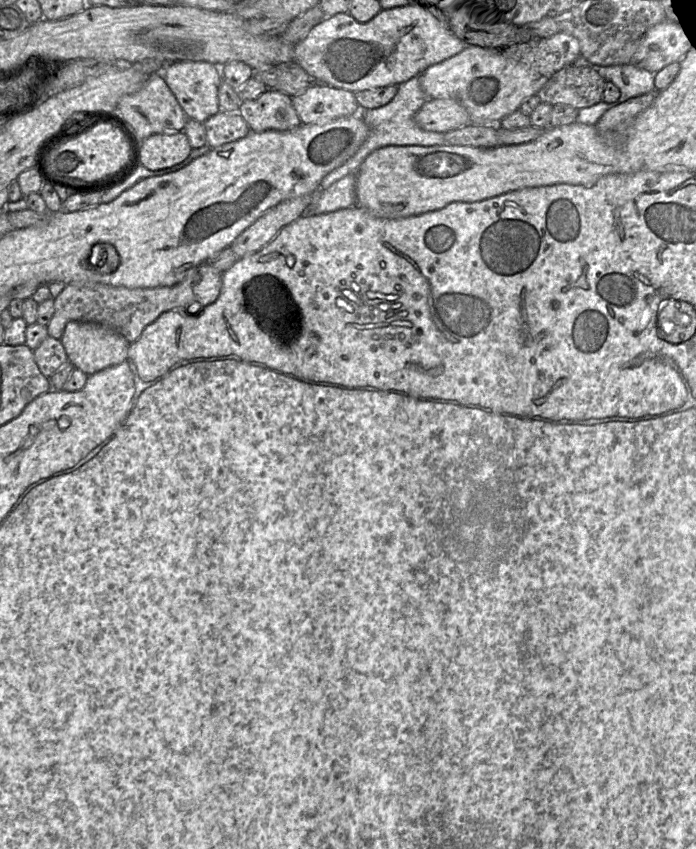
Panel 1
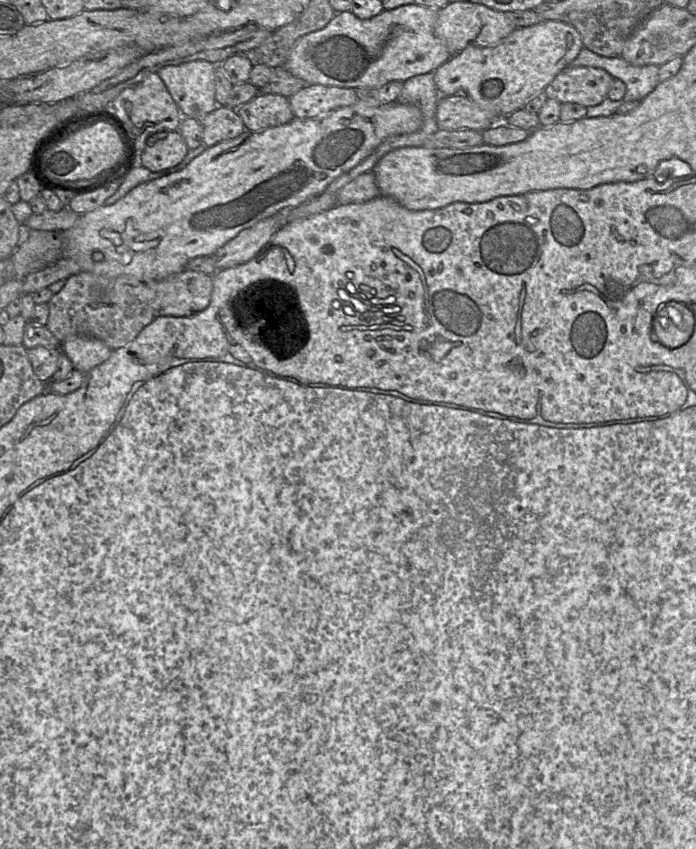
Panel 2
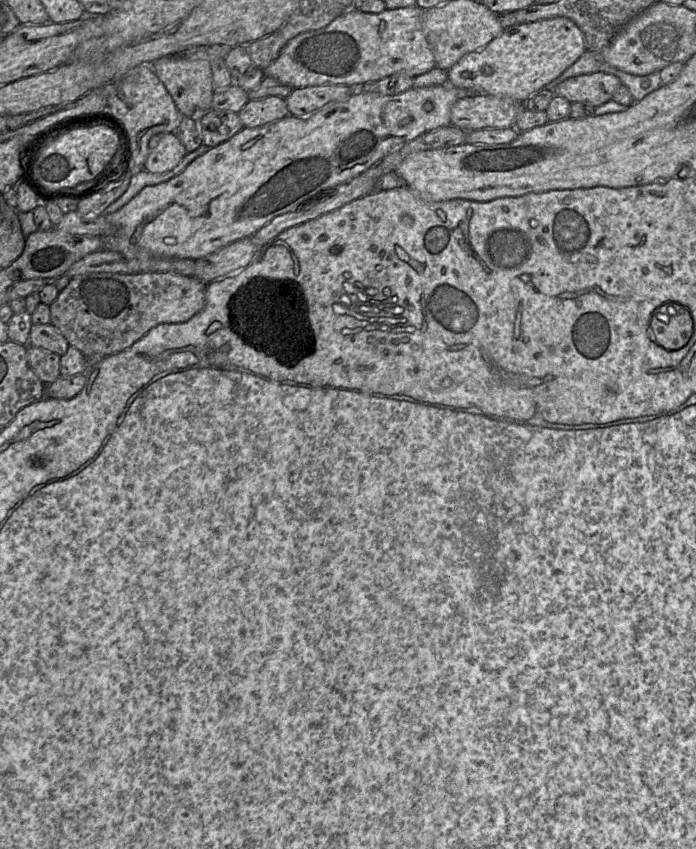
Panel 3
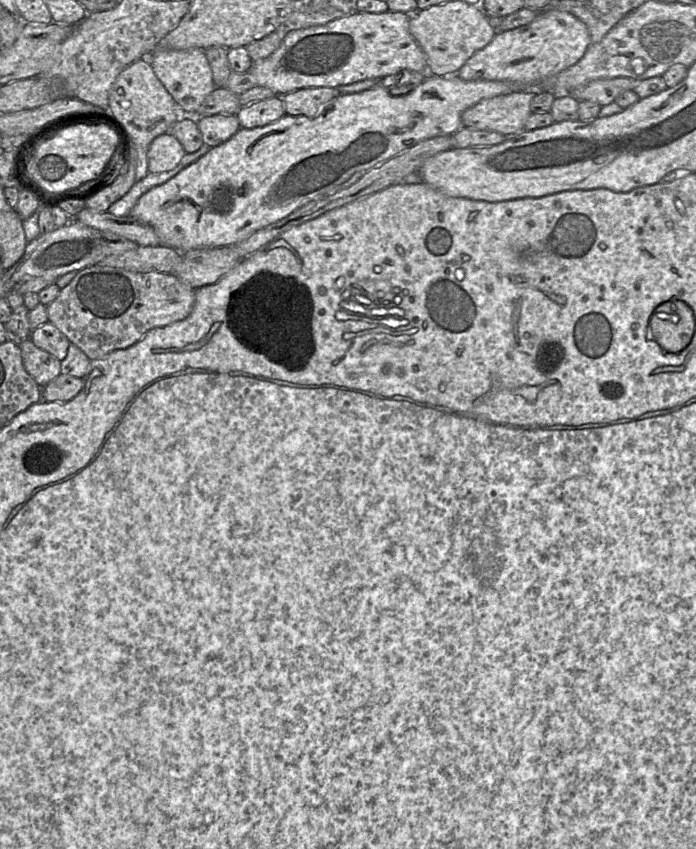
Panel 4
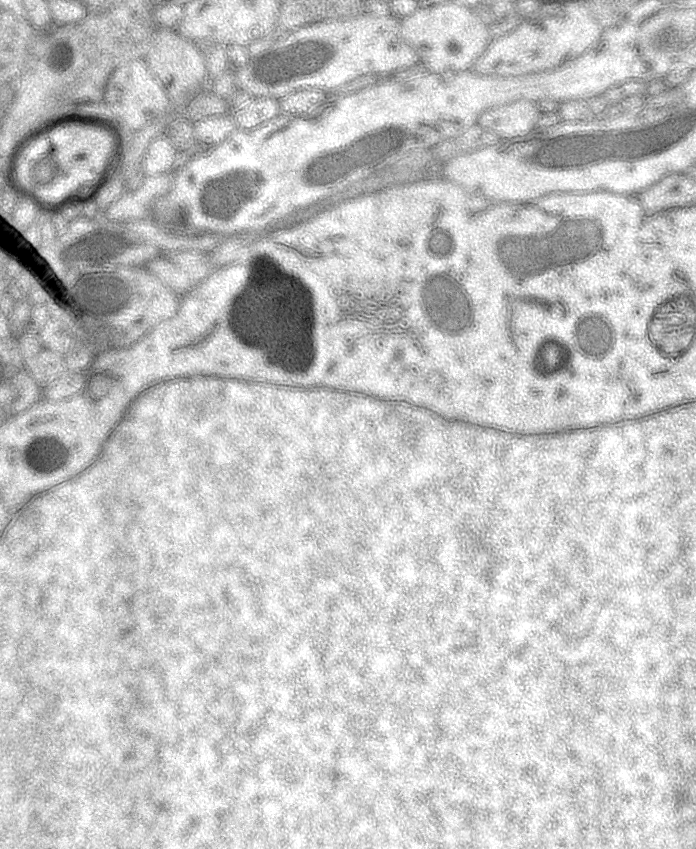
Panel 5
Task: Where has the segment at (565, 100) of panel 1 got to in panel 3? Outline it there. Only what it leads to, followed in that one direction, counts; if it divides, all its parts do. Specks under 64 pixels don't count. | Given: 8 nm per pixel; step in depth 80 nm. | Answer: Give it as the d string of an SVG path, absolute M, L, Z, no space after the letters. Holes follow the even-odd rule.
M595 72L568 78L556 85L553 92L570 103L582 102L598 107L612 100L612 95L621 84L615 75Z

